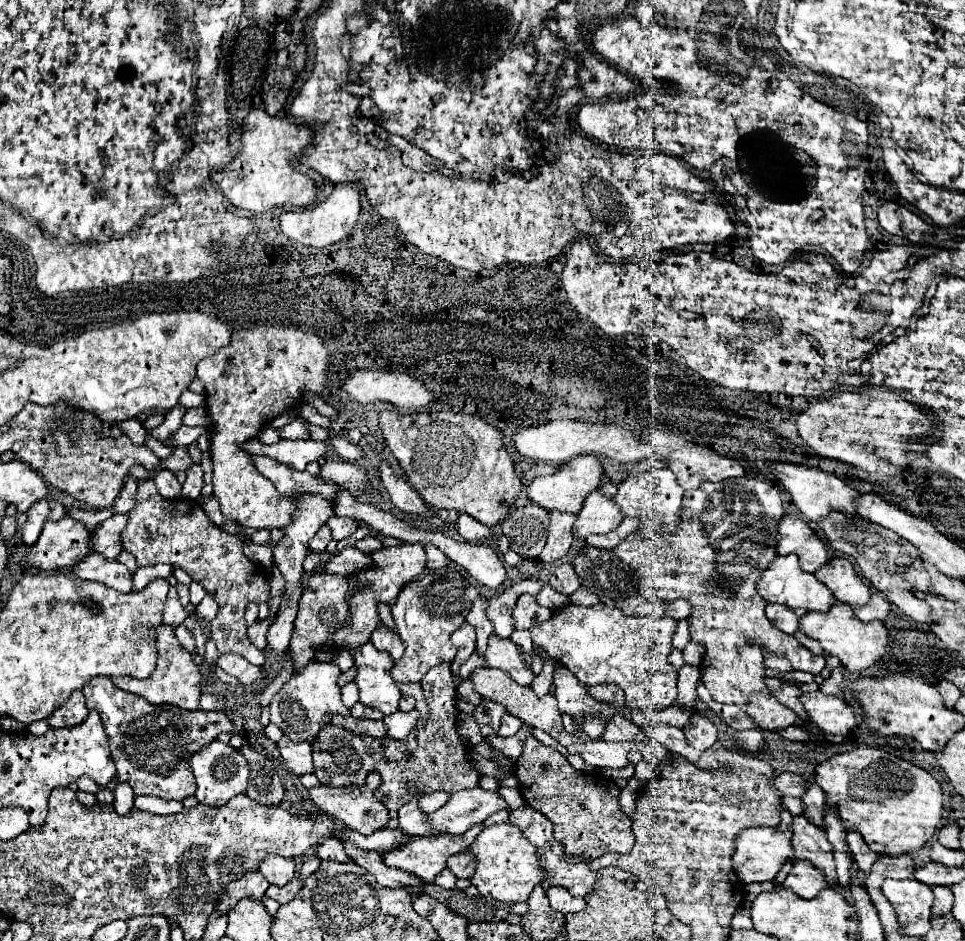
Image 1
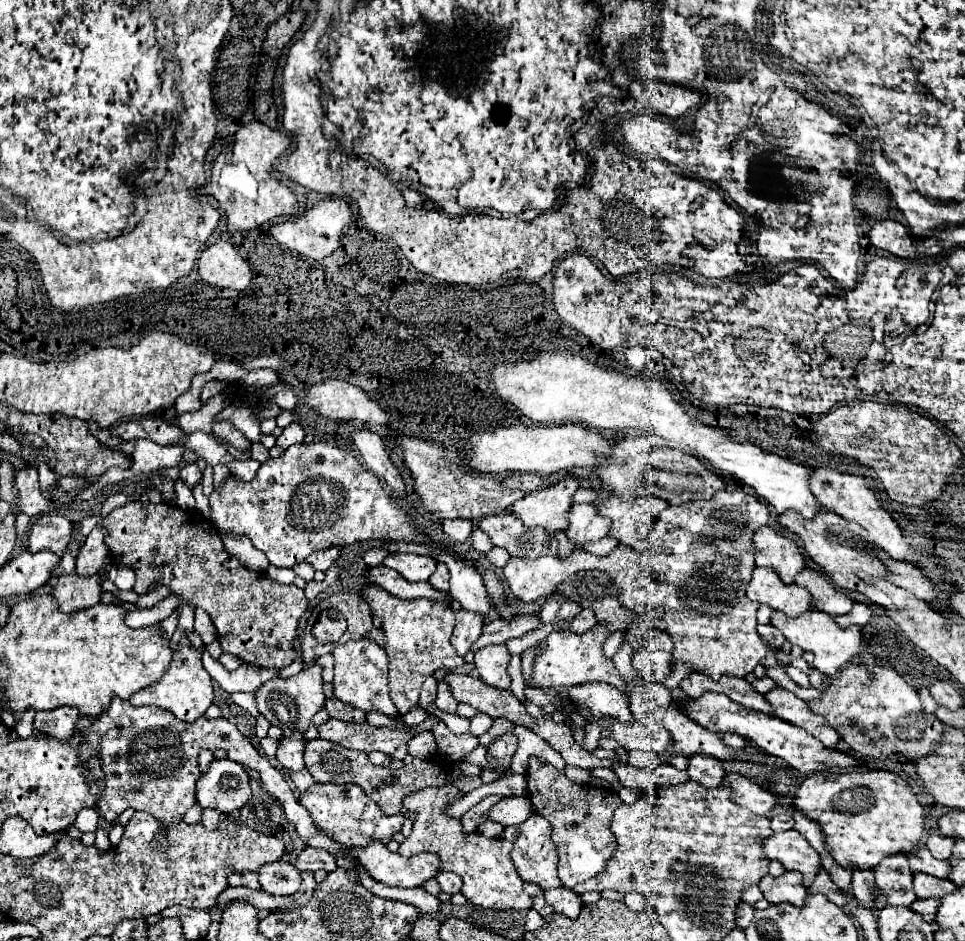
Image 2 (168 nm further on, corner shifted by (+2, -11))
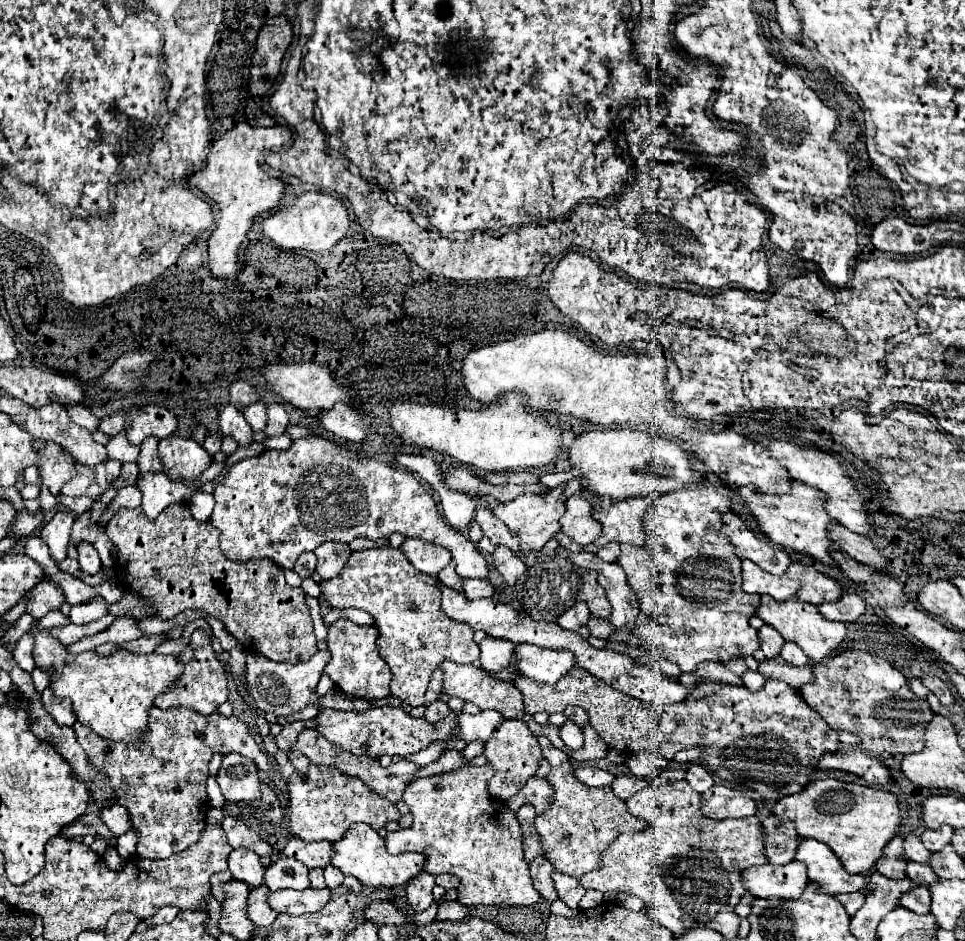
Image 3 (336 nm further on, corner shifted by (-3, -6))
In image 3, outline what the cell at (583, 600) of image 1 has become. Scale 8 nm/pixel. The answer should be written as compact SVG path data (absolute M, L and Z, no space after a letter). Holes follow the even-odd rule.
M590 617L590 621L588 621L588 629L590 629L590 633L594 635L594 637L600 637L600 639L608 639L612 633L616 633L616 629L612 627L612 623L608 621L608 619L600 619L600 617Z

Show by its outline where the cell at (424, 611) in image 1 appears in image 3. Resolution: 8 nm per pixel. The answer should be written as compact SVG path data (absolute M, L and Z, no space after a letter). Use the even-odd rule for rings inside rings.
M380 545L374 549L366 549L366 551L354 551L350 559L346 561L342 573L338 573L334 579L320 583L322 595L326 597L330 607L338 607L338 609L356 607L372 615L374 625L378 629L378 641L376 641L378 653L390 665L390 671L392 671L392 683L390 683L392 695L396 695L398 699L414 707L424 703L424 693L432 679L432 671L440 667L444 661L456 661L460 665L478 663L478 645L472 639L474 631L470 629L470 625L462 625L450 619L442 611L440 593L428 591L428 581L432 581L432 577L418 573L410 565L410 561L402 555L400 549L392 545Z

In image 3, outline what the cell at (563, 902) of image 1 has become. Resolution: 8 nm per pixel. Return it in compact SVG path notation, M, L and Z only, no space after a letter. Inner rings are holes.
M554 871L552 873L552 879L556 883L556 889L558 889L558 897L572 909L578 907L580 899L584 897L586 889L580 885L580 881L576 877L570 877L566 873L560 873L560 871Z

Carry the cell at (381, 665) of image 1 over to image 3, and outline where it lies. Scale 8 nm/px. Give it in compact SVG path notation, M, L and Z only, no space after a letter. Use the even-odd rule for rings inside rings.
M344 617L328 625L328 651L332 653L332 659L328 661L324 673L346 695L358 699L382 699L390 695L392 673L390 667L378 657L376 639L378 639L378 631L374 629L374 625L356 625Z

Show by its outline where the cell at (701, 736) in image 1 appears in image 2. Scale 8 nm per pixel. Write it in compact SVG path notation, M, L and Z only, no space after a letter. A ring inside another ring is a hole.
M693 754L689 756L689 768L687 768L691 780L701 782L707 788L719 786L723 782L725 770L723 770L723 762L715 756L707 756L707 754Z

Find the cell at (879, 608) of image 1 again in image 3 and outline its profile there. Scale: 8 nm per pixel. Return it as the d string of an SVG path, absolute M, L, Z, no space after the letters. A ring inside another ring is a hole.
M844 593L844 595L840 595L838 601L824 603L824 605L818 607L818 611L822 615L826 615L828 619L842 621L842 623L856 621L864 613L864 609L866 609L864 599L858 597L858 595L852 595L852 593Z

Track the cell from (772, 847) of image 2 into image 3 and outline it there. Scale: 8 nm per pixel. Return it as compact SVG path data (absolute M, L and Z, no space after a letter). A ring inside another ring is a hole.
M800 841L796 859L808 867L808 877L818 883L820 893L840 895L866 889L866 877L846 873L838 857L834 857L830 849L818 841Z

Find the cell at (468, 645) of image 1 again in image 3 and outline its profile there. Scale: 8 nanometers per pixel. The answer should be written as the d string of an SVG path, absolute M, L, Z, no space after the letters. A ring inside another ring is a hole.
M464 579L464 595L466 595L468 599L492 597L492 595L494 595L494 587L490 585L490 581L482 581L482 579Z

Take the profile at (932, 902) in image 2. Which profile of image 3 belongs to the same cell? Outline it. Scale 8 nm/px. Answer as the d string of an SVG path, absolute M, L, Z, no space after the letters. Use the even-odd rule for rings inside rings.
M914 887L902 893L900 905L914 913L930 913L930 893L926 887Z

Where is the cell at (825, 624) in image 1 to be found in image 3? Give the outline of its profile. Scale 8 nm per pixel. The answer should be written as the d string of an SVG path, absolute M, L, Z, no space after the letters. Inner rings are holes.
M762 595L760 597L760 605L756 609L756 615L770 627L774 627L782 637L784 641L790 641L790 643L796 643L814 663L818 661L824 661L826 657L830 657L836 647L844 641L846 637L846 627L844 623L838 623L838 621L830 621L826 619L824 615L818 613L818 609L810 603L804 603L796 597L790 597L786 601L774 601L772 597L766 597Z

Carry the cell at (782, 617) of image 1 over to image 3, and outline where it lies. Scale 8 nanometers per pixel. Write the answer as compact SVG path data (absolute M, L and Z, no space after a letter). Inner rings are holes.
M764 625L758 631L758 639L760 639L760 649L764 651L766 659L774 659L774 657L780 655L780 649L782 649L784 641L782 641L782 635L778 635L776 629L770 629L768 625Z

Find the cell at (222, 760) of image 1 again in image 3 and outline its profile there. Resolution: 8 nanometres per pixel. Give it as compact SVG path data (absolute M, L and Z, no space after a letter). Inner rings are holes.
M228 753L222 759L216 781L228 803L260 799L258 767L254 765L254 761L242 757L240 753Z

